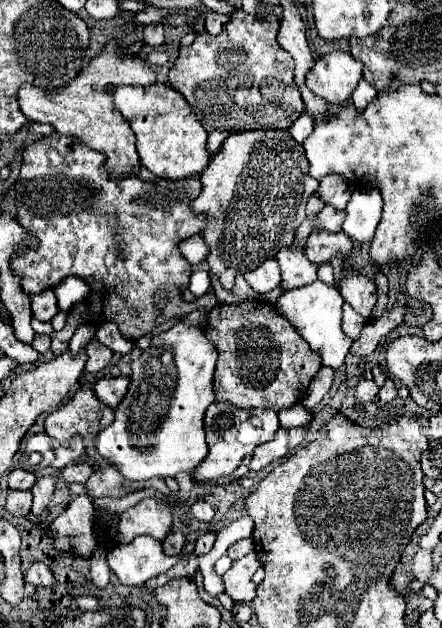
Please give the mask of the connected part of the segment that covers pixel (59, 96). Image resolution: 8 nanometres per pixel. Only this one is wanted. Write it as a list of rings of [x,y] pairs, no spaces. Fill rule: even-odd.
[[[110,42],[100,56],[90,60],[90,64],[62,90],[40,90],[30,84],[22,86],[18,92],[18,104],[24,116],[30,122],[48,122],[56,128],[58,134],[66,134],[78,138],[78,142],[88,144],[94,150],[106,154],[106,168],[110,176],[124,178],[134,176],[134,168],[140,166],[136,154],[136,138],[132,128],[114,108],[114,100],[108,88],[116,86],[152,86],[156,82],[156,74],[148,64],[138,58],[126,58],[114,42]]]

